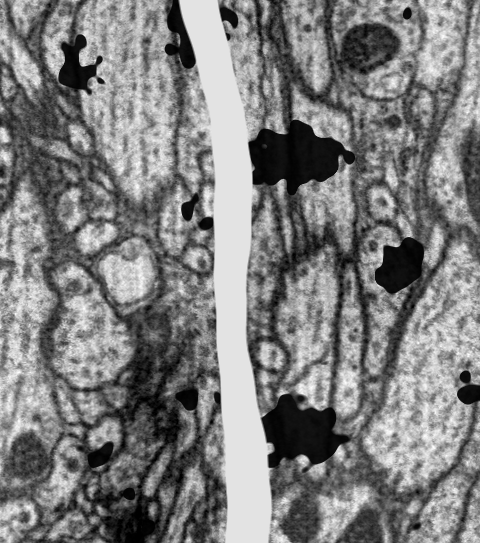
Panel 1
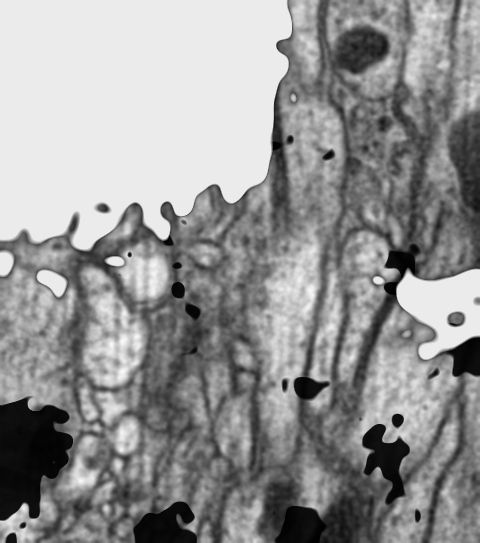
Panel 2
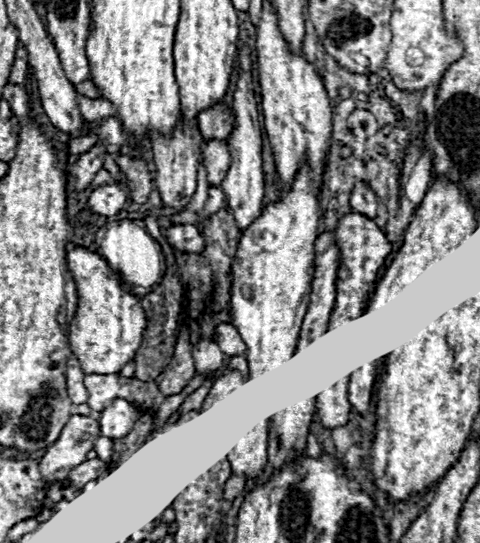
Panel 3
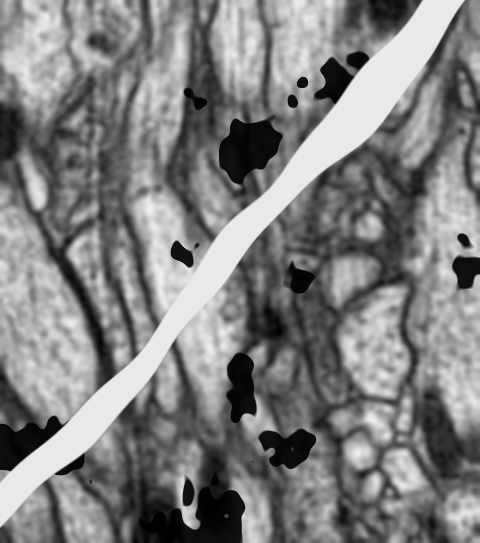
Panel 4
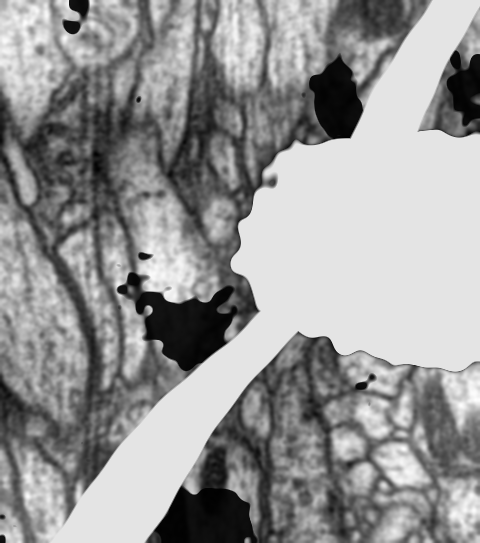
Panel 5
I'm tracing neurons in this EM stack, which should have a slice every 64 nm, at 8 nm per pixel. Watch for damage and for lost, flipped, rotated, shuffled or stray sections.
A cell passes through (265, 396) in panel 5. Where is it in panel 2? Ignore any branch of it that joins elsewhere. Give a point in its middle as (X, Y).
(232, 434)

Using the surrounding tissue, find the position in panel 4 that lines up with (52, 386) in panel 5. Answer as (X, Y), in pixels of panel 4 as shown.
(59, 388)

